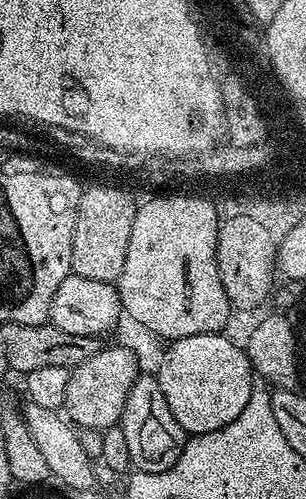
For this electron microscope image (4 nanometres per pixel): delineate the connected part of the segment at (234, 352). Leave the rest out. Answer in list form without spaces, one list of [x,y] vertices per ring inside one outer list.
[[[208,332],[179,338],[166,348],[155,375],[175,422],[184,432],[189,436],[211,434],[243,414],[255,387],[255,373],[240,343],[228,340],[221,332]]]

